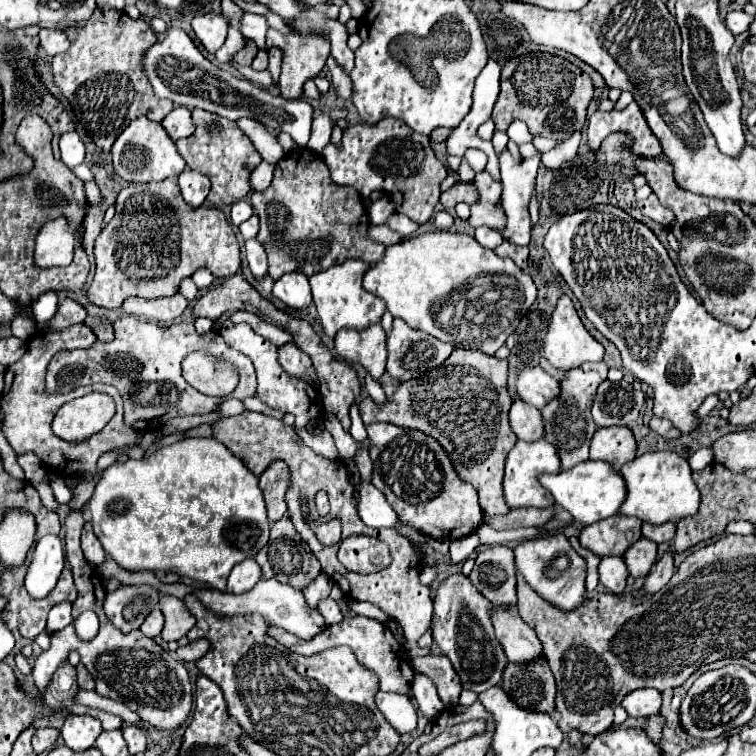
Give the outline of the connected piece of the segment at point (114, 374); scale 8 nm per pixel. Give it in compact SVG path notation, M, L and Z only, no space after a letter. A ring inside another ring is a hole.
M122 316L114 322L114 334L116 338L108 344L96 342L90 348L58 352L48 364L46 394L72 392L76 386L86 386L94 382L112 384L118 388L118 392L124 398L124 410L126 410L124 424L126 426L138 424L138 428L148 428L148 426L156 428L164 422L164 416L168 420L186 414L208 414L222 402L222 398L200 394L182 376L182 360L196 350L208 352L216 360L236 366L240 380L230 396L244 400L256 394L256 374L250 358L230 348L216 332L208 332L200 336L194 330L192 322L180 322L180 324L172 324L170 328L162 328L154 322L146 322L136 316ZM150 384L154 384L154 390ZM154 418L156 422L150 422Z

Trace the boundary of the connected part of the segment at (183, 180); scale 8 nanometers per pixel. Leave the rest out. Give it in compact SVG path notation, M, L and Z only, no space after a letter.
M186 168L186 170L178 176L178 184L180 184L180 190L182 190L184 200L186 200L192 208L202 206L202 202L204 202L206 196L208 196L208 190L210 190L208 176Z

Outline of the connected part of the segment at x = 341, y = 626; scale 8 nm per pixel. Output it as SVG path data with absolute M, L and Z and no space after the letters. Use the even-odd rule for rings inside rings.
M352 616L352 618L344 618L342 622L338 624L332 624L328 626L328 630L324 630L324 634L316 634L314 638L310 640L302 640L302 638L296 638L294 634L288 634L284 630L276 630L274 626L270 626L268 630L270 636L274 636L280 644L284 644L286 648L290 648L292 652L296 654L316 654L324 648L332 648L332 646L350 646L354 656L358 658L358 662L372 670L376 676L378 676L378 682L380 682L380 690L384 692L402 692L402 694L408 694L410 686L412 686L412 680L414 680L414 670L412 670L412 660L408 658L408 652L402 644L398 644L392 636L392 632L388 630L386 624L374 620L374 618L368 618L368 616ZM400 668L404 668L404 672L400 672Z

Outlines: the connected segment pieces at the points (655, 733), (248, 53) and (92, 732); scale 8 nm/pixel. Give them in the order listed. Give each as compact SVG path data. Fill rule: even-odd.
M654 714L654 716L648 716L646 718L646 726L644 726L644 732L648 734L648 738L652 742L656 742L656 746L662 748L662 728L664 728L666 720L662 714Z
M248 42L246 48L234 56L234 62L240 64L240 66L250 66L250 62L252 62L254 56L256 56L256 52L258 52L256 44L254 44L254 42Z
M68 716L62 726L62 738L74 752L90 750L102 732L102 724L90 716Z

